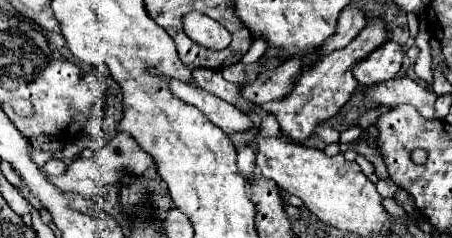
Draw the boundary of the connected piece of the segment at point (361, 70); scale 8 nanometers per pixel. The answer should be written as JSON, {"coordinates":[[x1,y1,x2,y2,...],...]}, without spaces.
{"coordinates":[[388,40,384,46,376,48,368,58,362,58,356,64,356,80,364,86,376,84,382,80,394,78,394,74,400,70,402,60,404,60,404,50,398,42]]}

